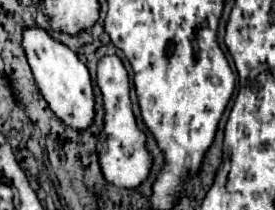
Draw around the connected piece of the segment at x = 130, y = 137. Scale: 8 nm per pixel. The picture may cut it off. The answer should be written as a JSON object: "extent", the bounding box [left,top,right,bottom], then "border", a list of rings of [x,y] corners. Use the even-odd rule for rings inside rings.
{"extent":[96,55,152,189],"border":[[[106,55],[100,59],[98,71],[96,71],[96,83],[98,83],[98,87],[102,91],[102,99],[104,99],[104,127],[102,127],[102,131],[98,135],[98,143],[96,143],[100,169],[108,183],[112,183],[116,187],[134,189],[148,177],[152,157],[146,151],[146,137],[138,129],[134,113],[132,113],[128,73],[118,55]],[[102,147],[106,147],[104,155],[102,155]]]}

